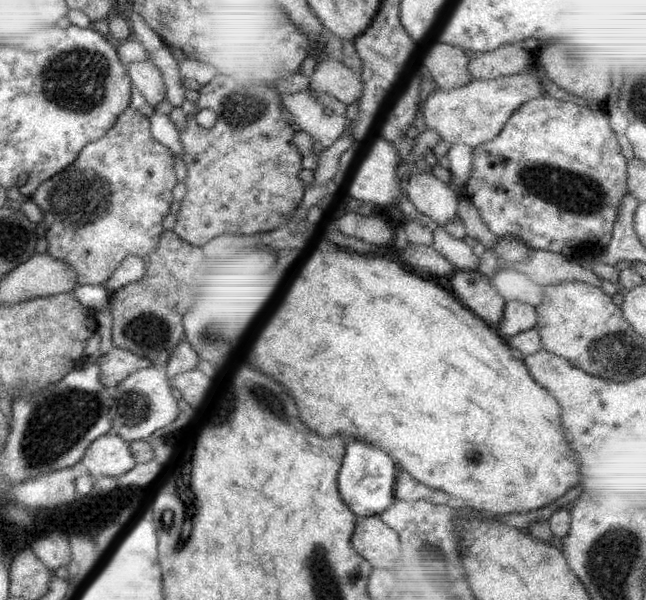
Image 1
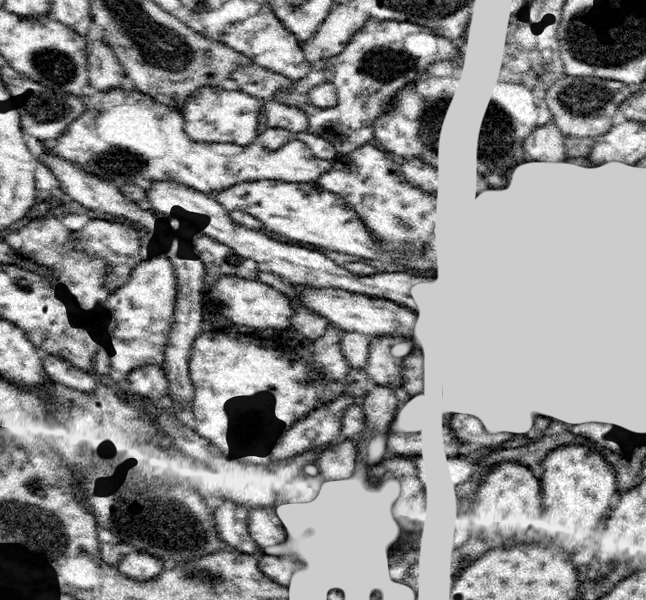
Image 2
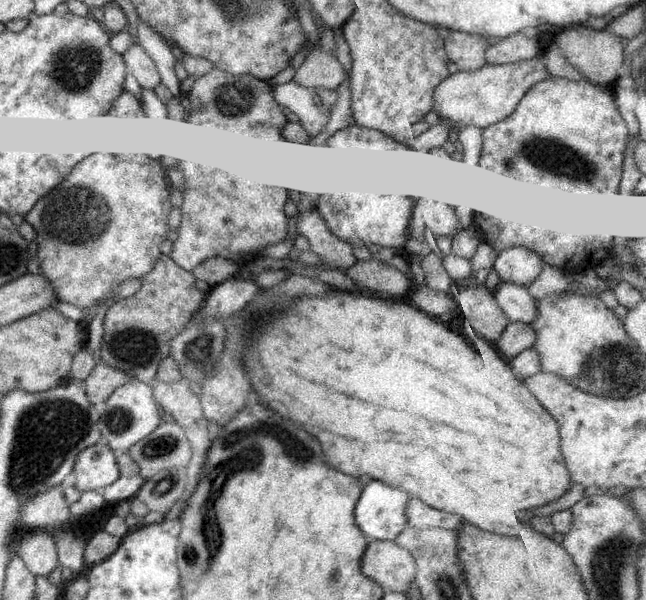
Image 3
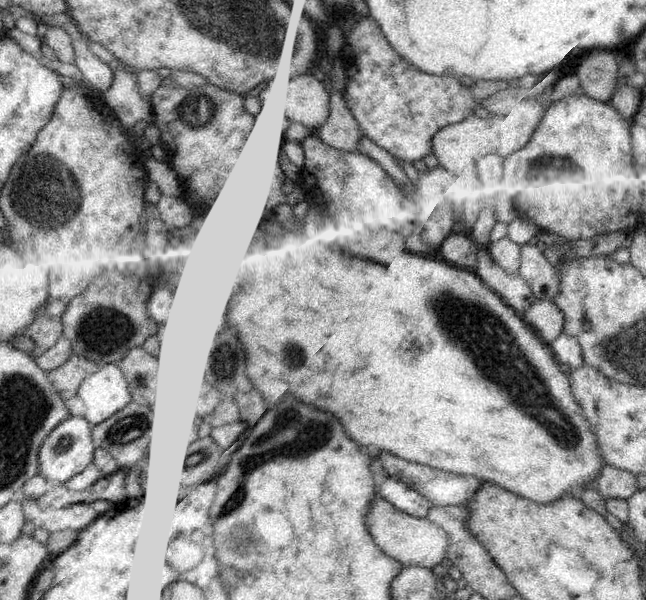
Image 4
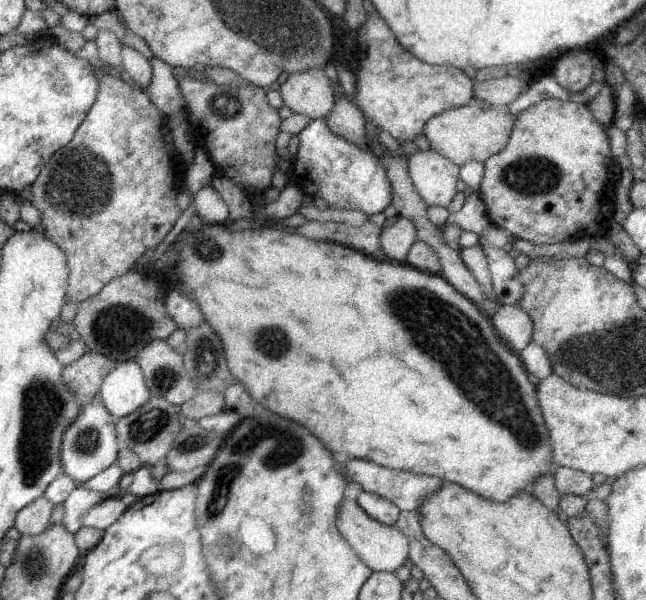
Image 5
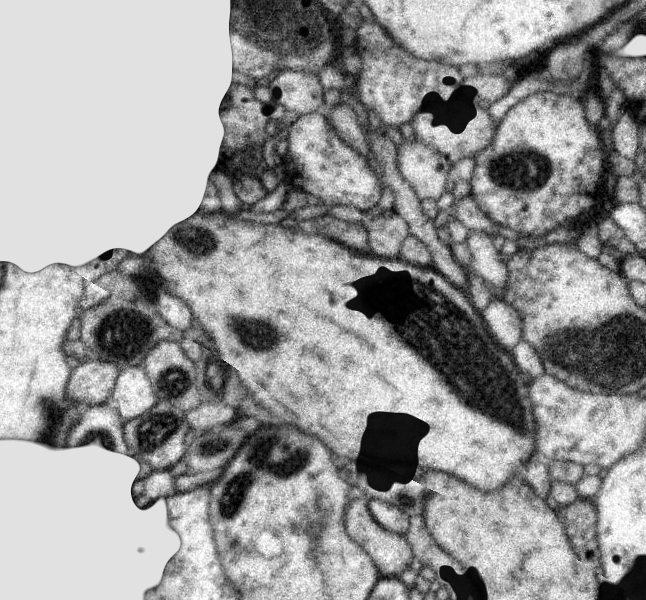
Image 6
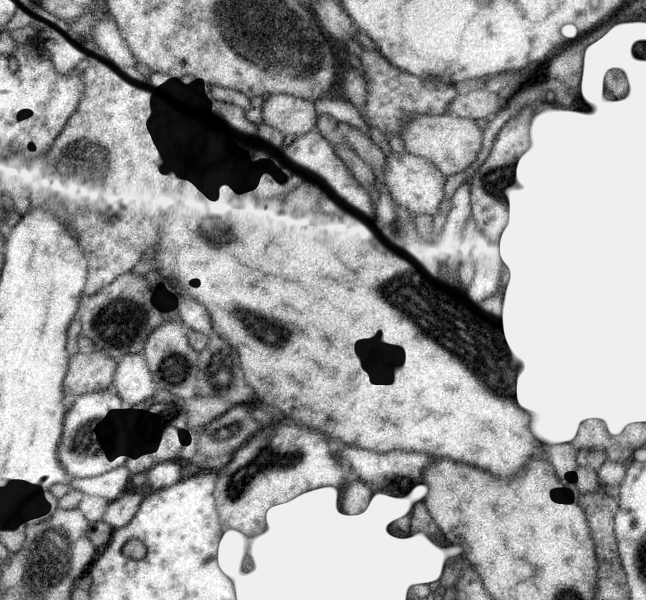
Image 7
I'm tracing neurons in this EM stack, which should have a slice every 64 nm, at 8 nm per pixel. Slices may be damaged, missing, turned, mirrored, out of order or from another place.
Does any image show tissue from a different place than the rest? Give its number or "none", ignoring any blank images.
2

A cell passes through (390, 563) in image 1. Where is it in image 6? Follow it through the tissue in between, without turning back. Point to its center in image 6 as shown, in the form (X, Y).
(391, 554)

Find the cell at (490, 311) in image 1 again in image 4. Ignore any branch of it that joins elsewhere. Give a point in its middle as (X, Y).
(513, 288)

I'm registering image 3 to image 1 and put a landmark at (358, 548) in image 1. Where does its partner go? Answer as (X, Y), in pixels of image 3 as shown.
(371, 571)

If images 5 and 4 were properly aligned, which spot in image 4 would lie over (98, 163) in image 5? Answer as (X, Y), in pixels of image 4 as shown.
(64, 168)

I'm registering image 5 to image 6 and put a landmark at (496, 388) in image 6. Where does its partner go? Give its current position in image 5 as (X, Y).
(505, 393)

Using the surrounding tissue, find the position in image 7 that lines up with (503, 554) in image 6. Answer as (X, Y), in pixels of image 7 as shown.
(505, 541)

